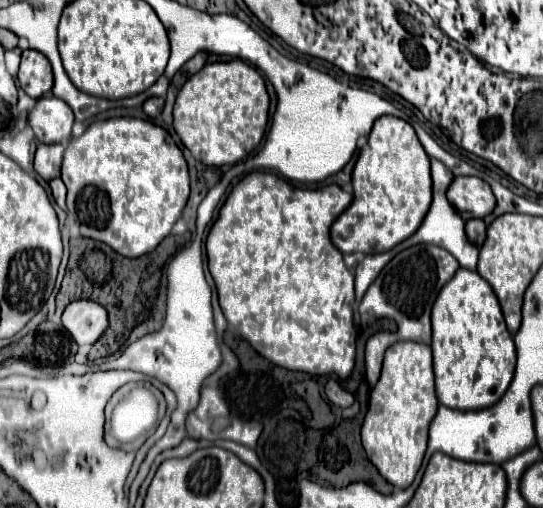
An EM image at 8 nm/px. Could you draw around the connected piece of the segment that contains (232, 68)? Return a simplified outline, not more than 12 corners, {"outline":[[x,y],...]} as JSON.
{"outline":[[243,60],[183,84],[173,126],[207,166],[263,140],[265,80]]}

